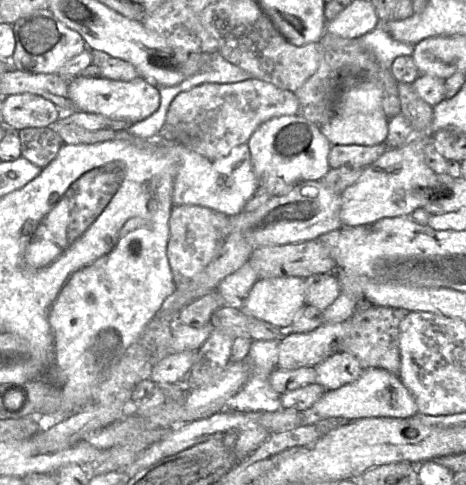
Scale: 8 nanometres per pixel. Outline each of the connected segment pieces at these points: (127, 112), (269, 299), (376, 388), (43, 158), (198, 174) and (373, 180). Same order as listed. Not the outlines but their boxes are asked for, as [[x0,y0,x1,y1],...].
[[68,76,160,123],[240,277,306,332],[309,367,418,420],[19,127,65,169],[173,143,259,216],[340,133,447,227]]

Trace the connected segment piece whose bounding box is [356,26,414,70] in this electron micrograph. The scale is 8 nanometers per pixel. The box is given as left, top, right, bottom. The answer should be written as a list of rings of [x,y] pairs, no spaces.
[[[378,26],[356,40],[382,69],[390,70],[397,57],[411,56],[414,49],[413,45],[394,39],[384,26]]]

